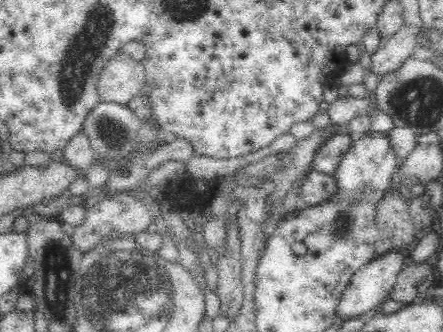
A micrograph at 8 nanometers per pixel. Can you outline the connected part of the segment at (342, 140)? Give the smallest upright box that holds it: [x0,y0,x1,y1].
[310,134,355,175]

